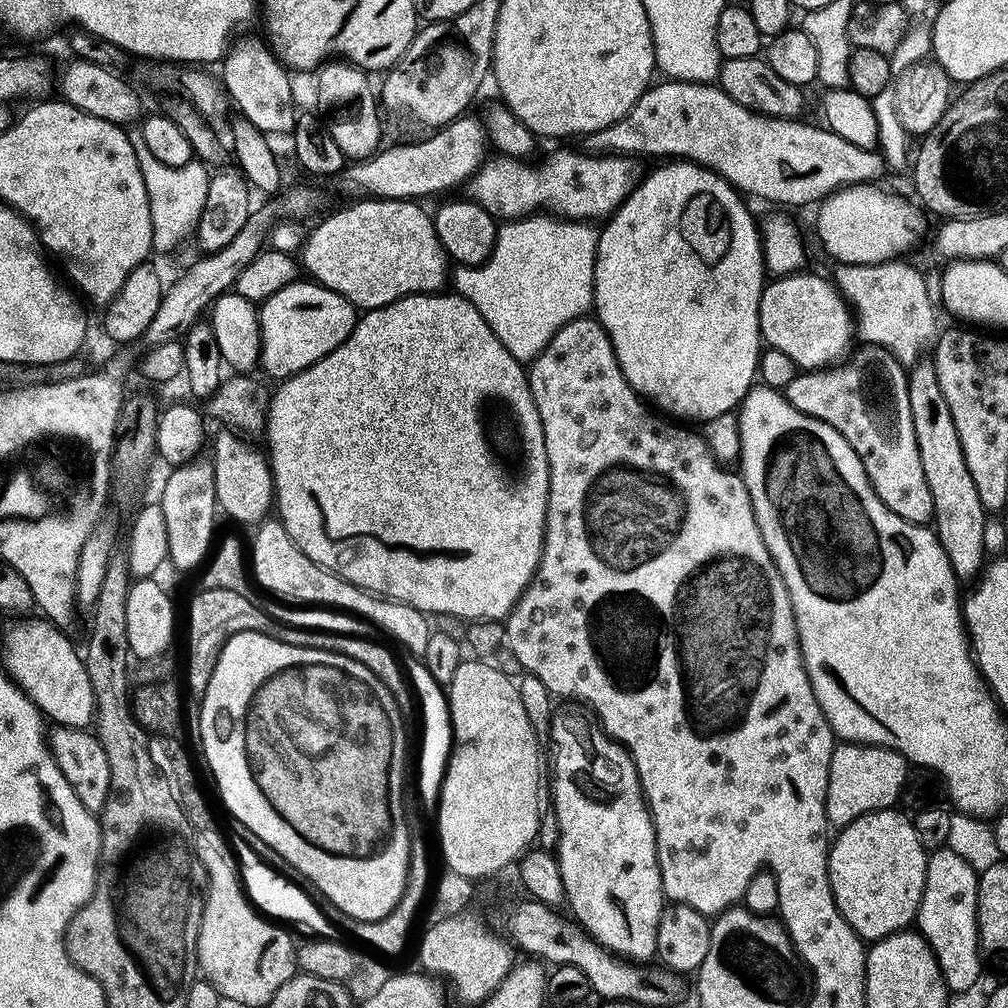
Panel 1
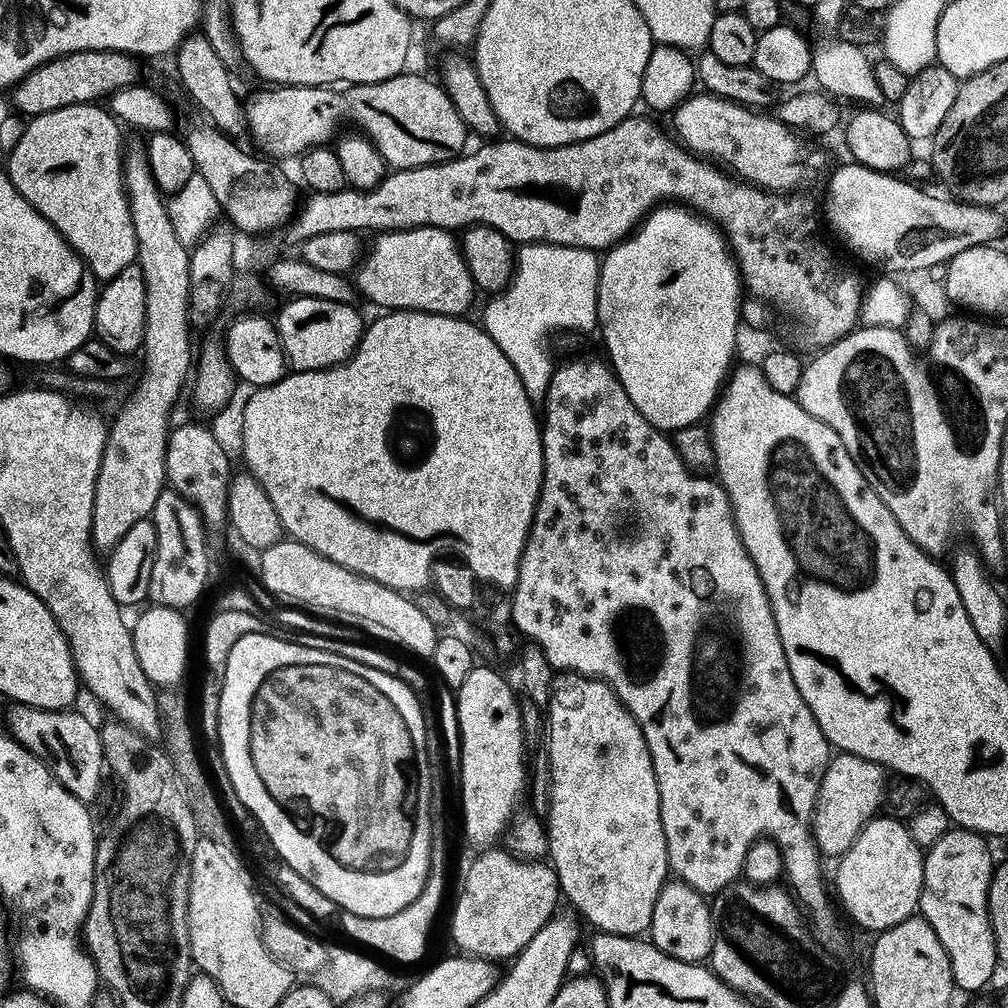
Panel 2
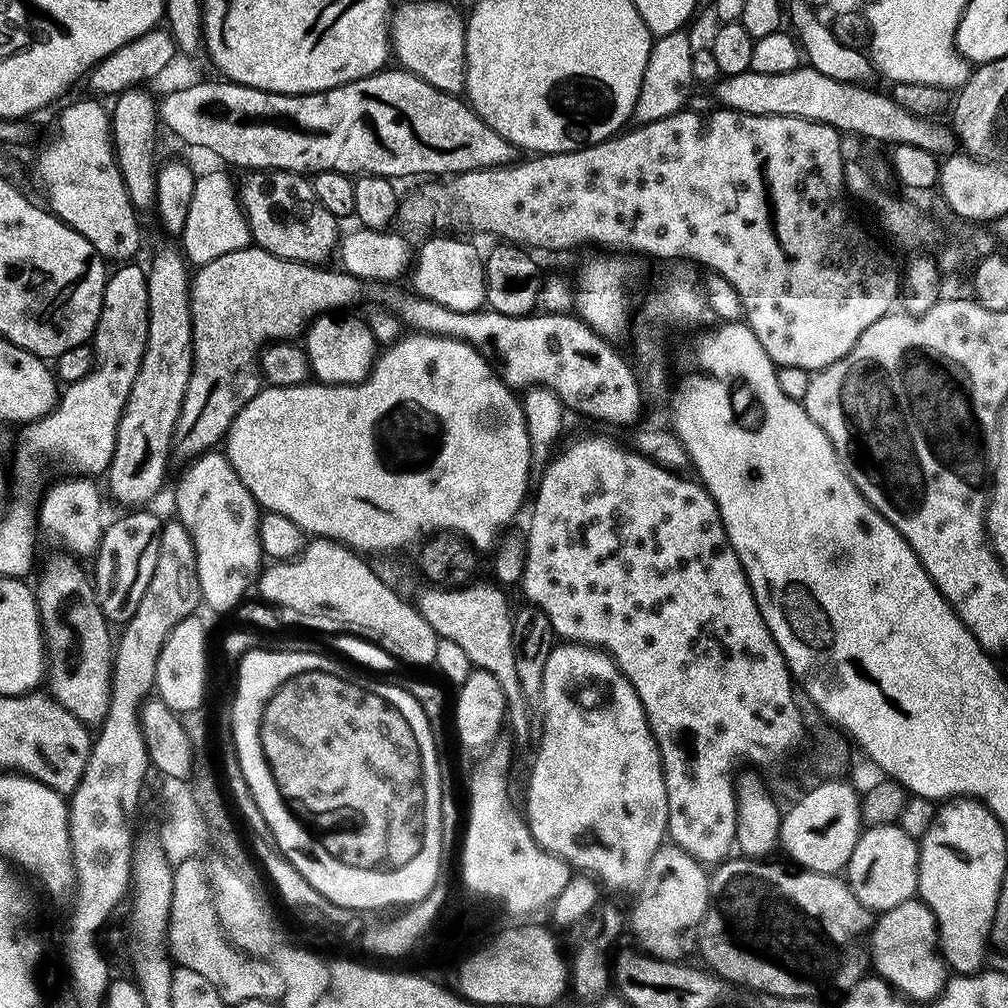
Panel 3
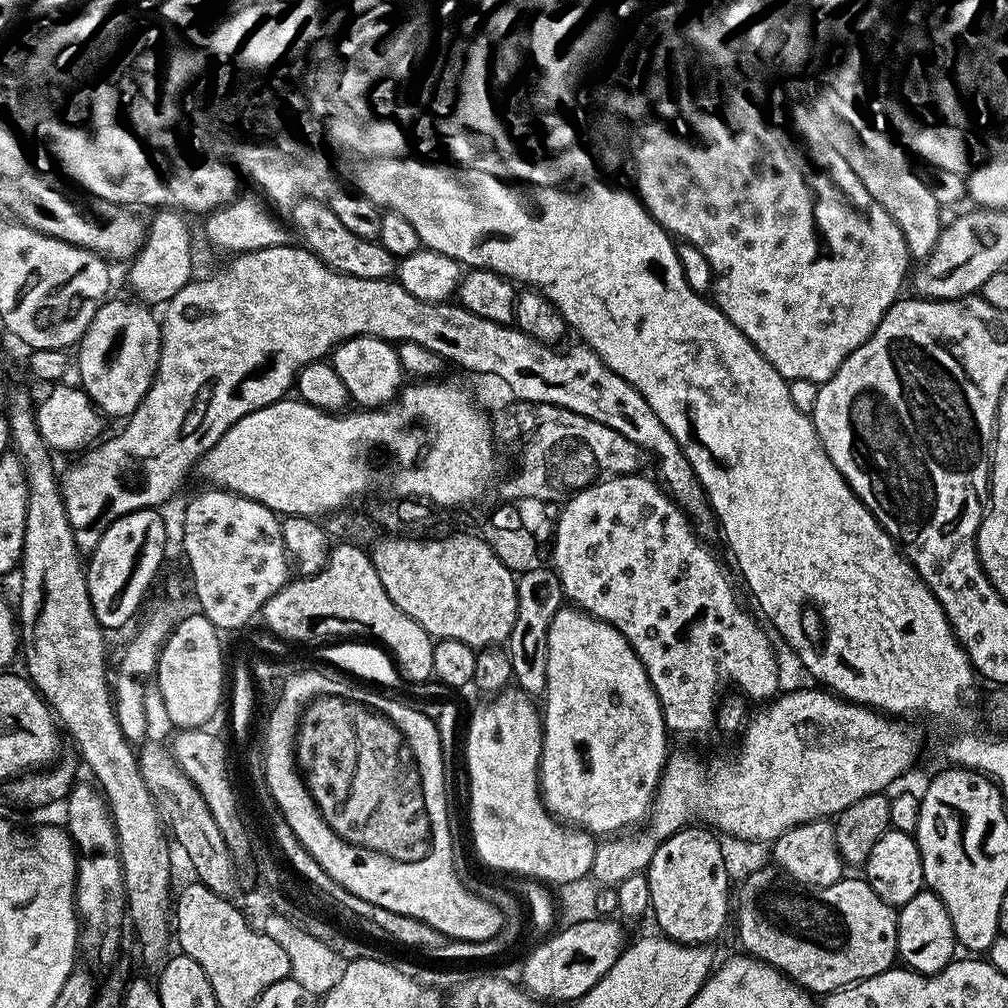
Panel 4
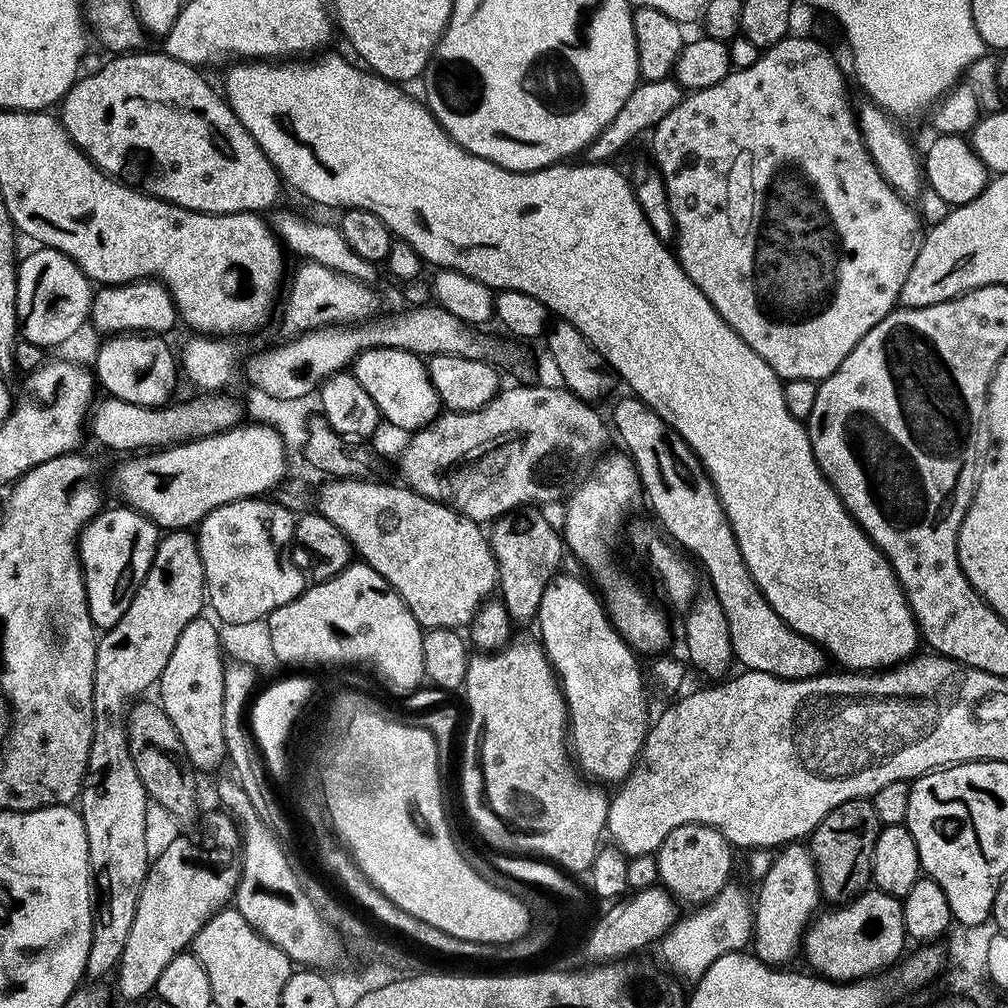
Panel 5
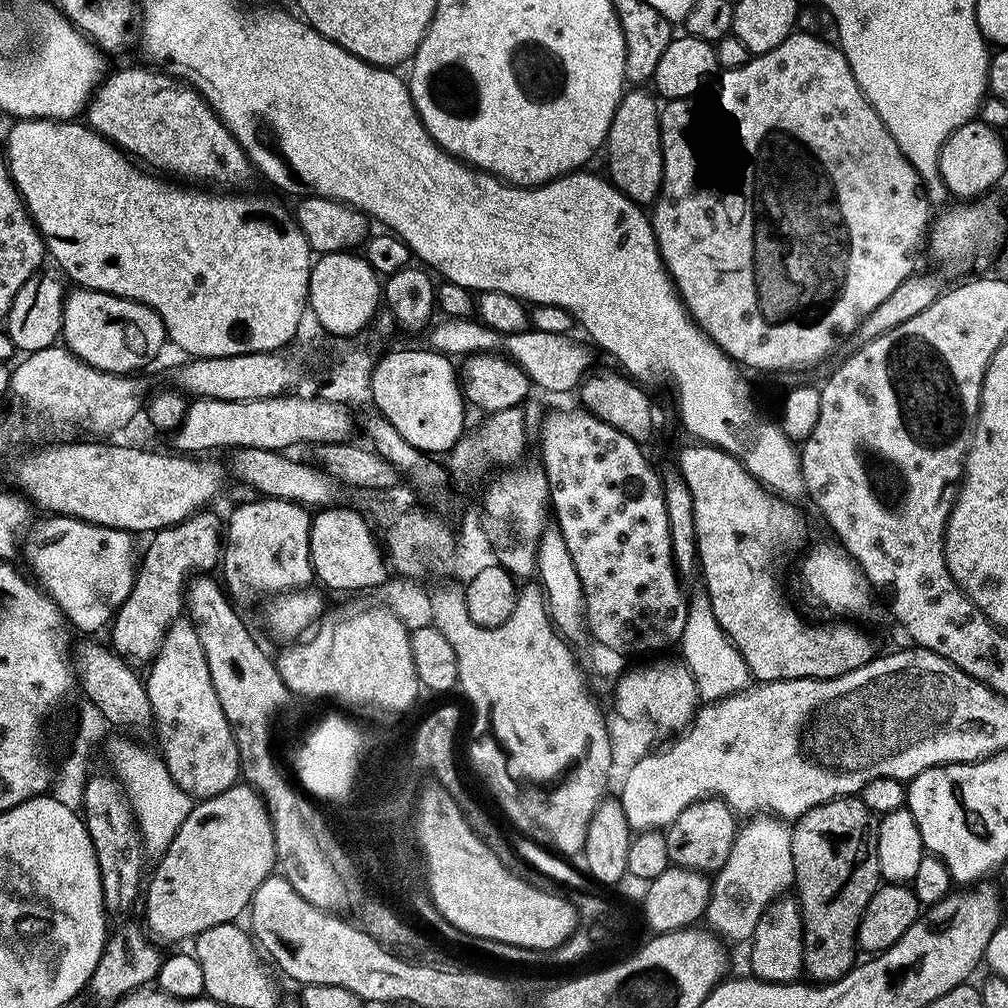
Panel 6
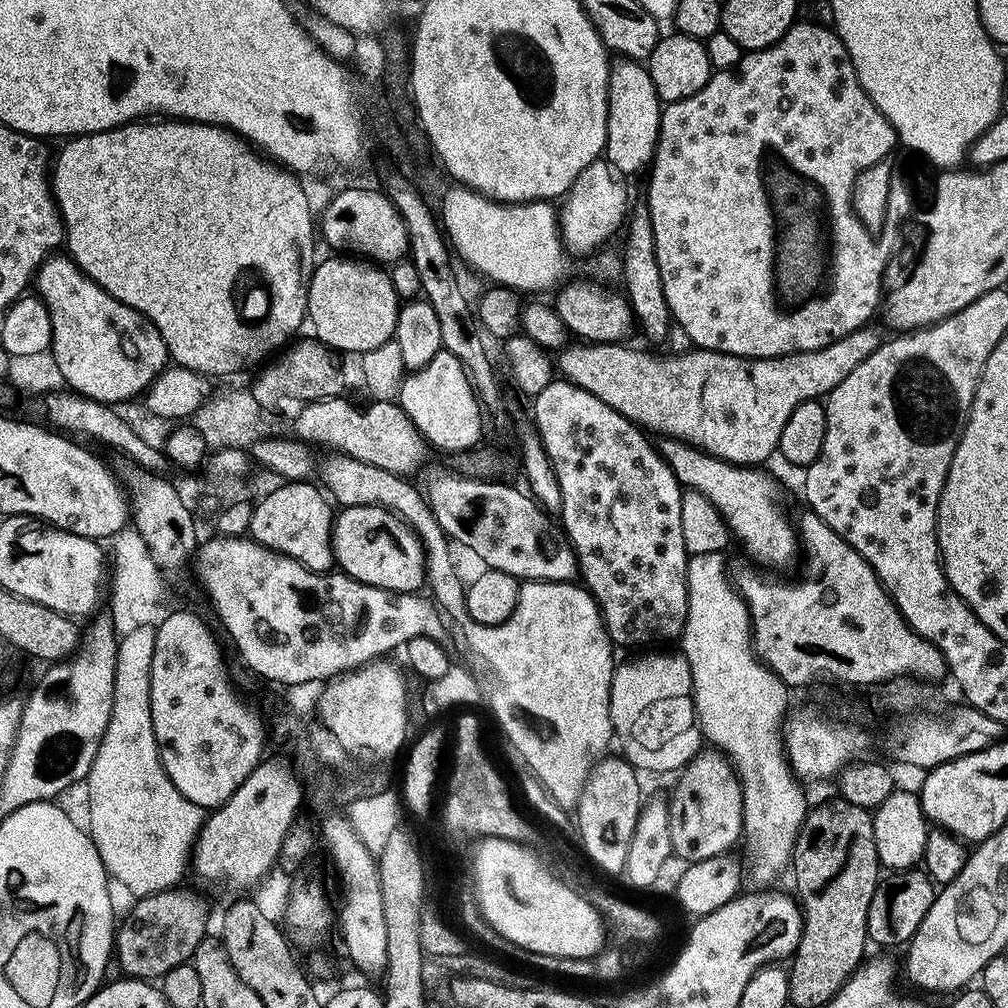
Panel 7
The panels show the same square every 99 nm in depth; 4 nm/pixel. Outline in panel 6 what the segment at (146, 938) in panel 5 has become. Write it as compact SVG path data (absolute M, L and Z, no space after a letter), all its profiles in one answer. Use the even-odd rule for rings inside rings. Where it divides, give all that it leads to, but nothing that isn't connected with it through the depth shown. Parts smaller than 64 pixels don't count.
M237 782L231 788L227 788L224 792L219 792L216 796L203 797L199 802L193 803L190 814L186 818L186 822L182 822L182 826L178 830L178 834L174 836L170 842L170 846L159 857L160 865L156 869L151 869L150 875L146 880L146 895L144 900L144 912L148 915L147 931L153 932L160 940L188 940L200 935L201 932L210 930L210 926L218 926L219 924L230 924L239 921L240 915L249 911L254 894L258 890L258 886L262 886L262 882L266 882L268 877L273 875L274 869L277 867L275 852L275 834L272 825L271 815L264 803L260 793L247 782Z

